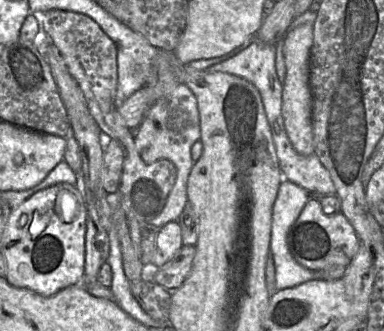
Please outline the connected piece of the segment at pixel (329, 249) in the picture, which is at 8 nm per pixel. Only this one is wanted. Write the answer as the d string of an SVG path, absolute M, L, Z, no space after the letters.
M311 195L287 233L287 245L292 256L300 265L312 271L331 266L348 267L361 244L355 229L342 212L325 214L318 199Z

